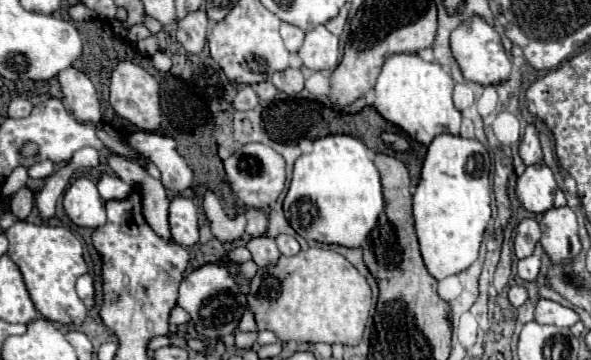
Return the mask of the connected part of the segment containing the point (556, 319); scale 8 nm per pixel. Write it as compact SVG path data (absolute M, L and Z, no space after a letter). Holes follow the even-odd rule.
M541 299L541 301L537 303L537 309L535 309L535 321L537 321L537 323L543 323L543 325L571 327L571 325L563 323L563 319L565 319L563 311L573 313L573 309L569 309L569 307L563 307L563 305L557 305L557 303L553 303L553 301ZM549 305L553 305L553 307L549 307Z

